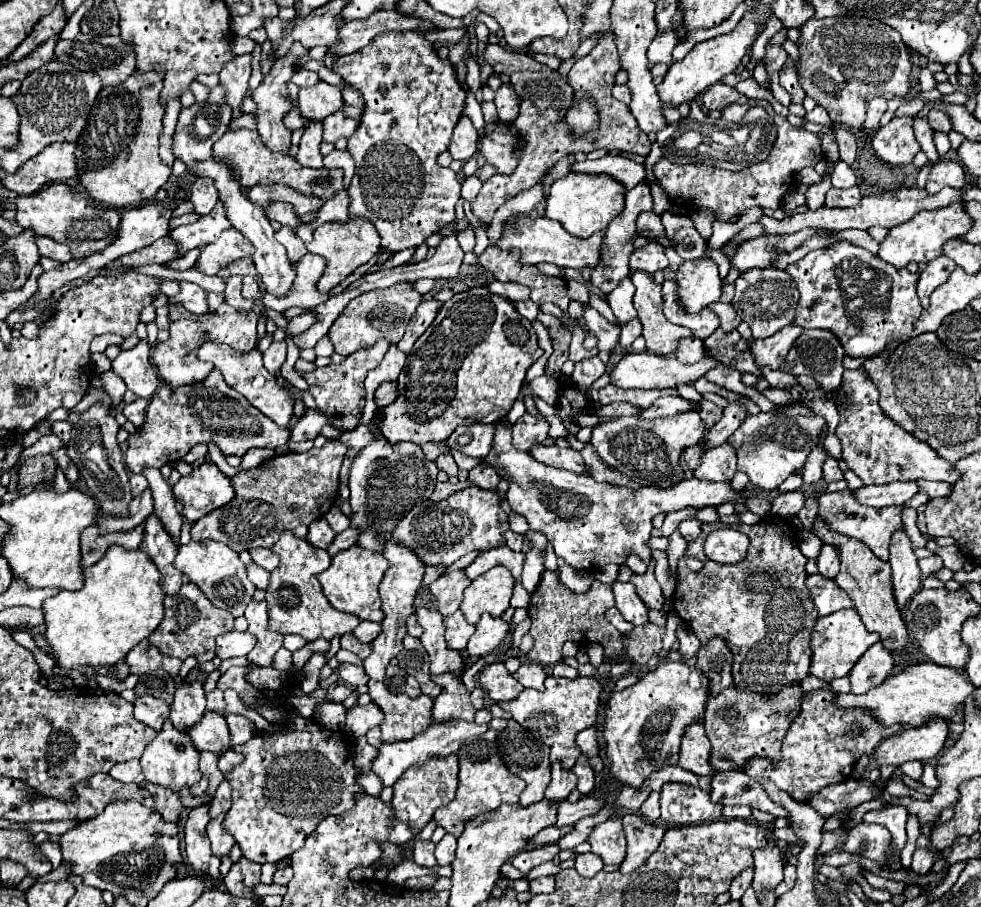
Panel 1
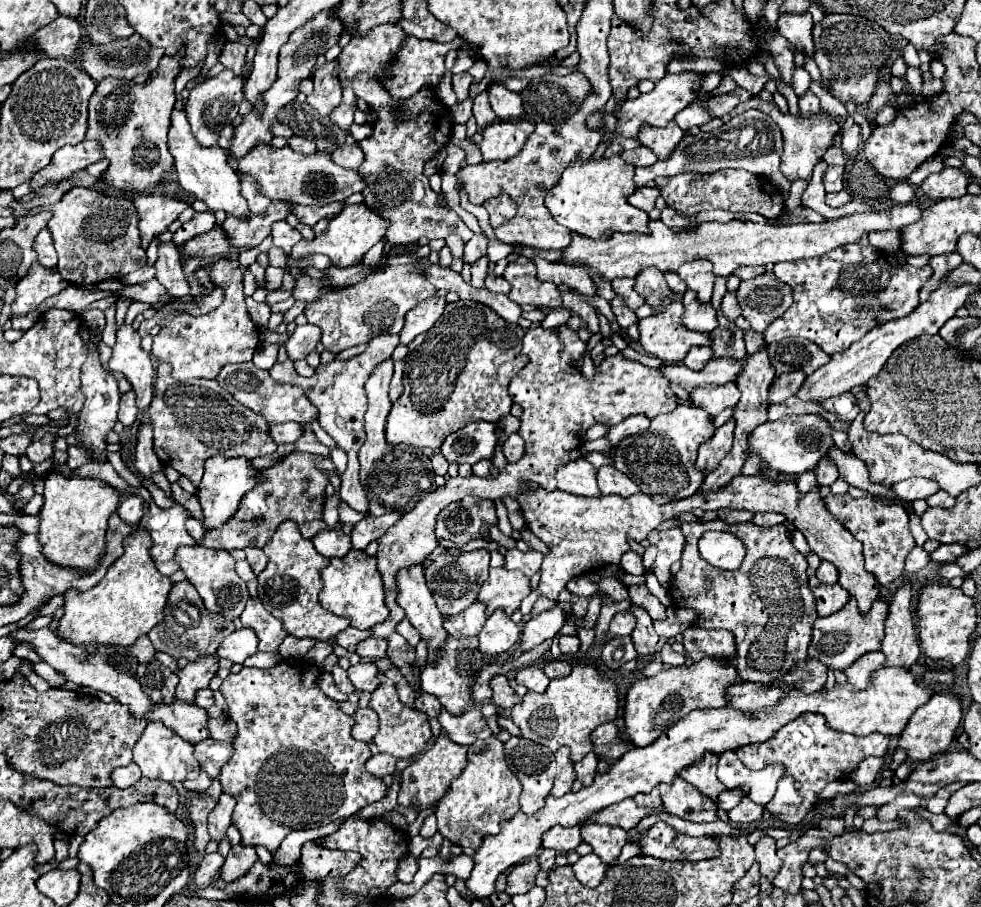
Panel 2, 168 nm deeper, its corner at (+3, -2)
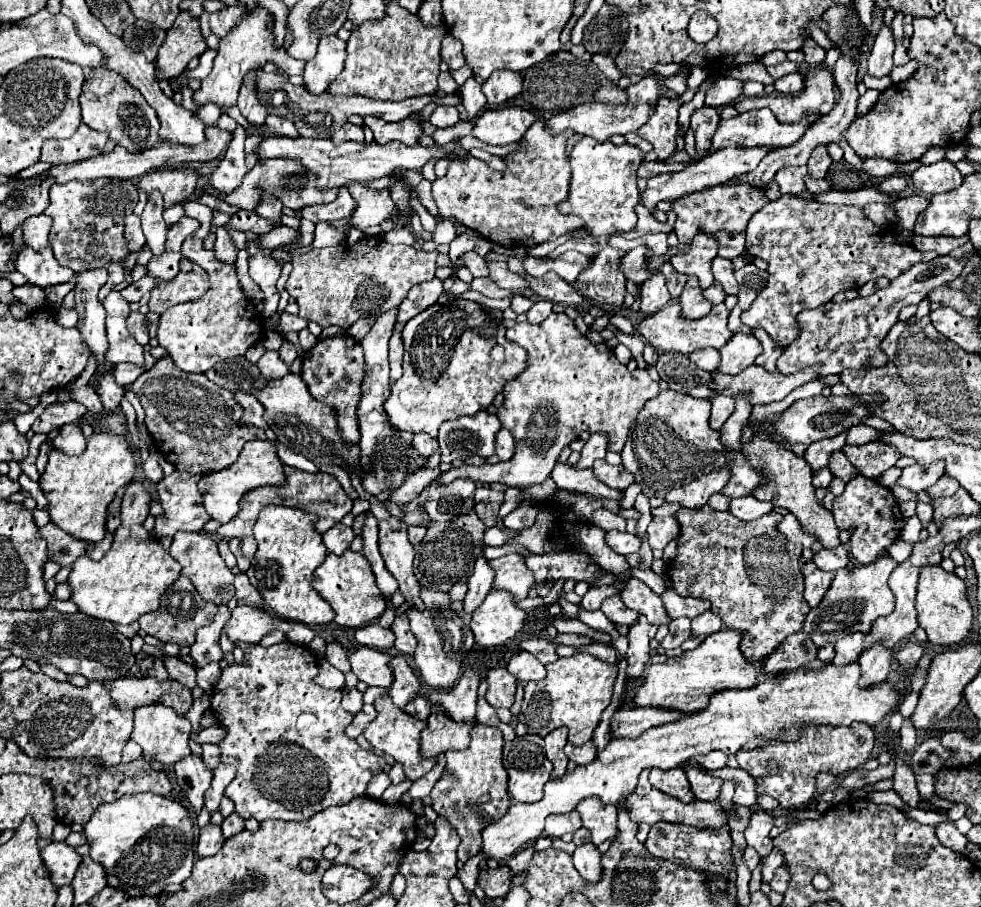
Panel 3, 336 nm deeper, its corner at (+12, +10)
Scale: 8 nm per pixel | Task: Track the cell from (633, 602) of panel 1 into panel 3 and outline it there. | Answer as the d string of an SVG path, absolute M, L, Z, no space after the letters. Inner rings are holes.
M643 616L637 618L635 624L629 626L629 666L627 666L627 678L639 678L645 664L651 658L651 646L649 646L649 624L643 620Z

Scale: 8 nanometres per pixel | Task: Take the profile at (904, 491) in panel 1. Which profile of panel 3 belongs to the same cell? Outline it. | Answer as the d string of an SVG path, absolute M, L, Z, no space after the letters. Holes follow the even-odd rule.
M937 462L931 466L913 464L913 466L903 468L903 474L899 478L899 486L909 488L913 492L921 492L921 490L933 486L941 476L943 476L943 462Z

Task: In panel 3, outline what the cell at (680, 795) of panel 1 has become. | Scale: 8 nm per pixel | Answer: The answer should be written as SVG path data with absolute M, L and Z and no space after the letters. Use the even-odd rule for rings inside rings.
M676 767L668 771L652 768L649 774L649 782L653 788L659 788L661 792L679 798L683 803L689 803L693 799L689 781L682 767Z

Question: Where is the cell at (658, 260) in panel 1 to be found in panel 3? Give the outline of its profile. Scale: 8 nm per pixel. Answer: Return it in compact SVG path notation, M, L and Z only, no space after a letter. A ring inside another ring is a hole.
M653 272L653 276L641 286L641 312L657 312L671 299L665 284L665 276L661 272Z

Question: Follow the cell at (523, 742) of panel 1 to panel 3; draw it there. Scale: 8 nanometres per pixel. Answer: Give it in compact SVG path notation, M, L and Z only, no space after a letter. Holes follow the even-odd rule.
M537 734L515 736L503 746L503 764L509 774L509 794L515 802L537 802L553 770Z

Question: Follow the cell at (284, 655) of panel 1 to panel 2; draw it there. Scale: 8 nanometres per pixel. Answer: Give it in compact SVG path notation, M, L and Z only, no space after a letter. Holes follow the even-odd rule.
M258 652L254 656L250 656L242 666L250 666L250 668L272 668L282 660L282 656L276 654L266 654L266 652Z

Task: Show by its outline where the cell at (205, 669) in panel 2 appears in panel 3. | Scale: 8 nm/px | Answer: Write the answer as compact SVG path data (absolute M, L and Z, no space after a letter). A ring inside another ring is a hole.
M221 604L215 620L209 626L199 628L197 638L191 646L191 654L189 654L193 658L193 668L201 668L209 662L219 662L223 658L223 652L219 648L219 636L221 636L221 628L229 620L229 616L231 616L231 612L227 610L225 604Z

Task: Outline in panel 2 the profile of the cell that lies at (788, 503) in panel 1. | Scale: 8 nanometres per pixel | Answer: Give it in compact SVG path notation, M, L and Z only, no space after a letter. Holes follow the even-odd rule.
M766 512L766 514L756 514L752 518L752 524L756 526L764 526L764 528L770 528L770 526L776 526L780 522L784 522L786 518L782 514L776 514L776 512Z

